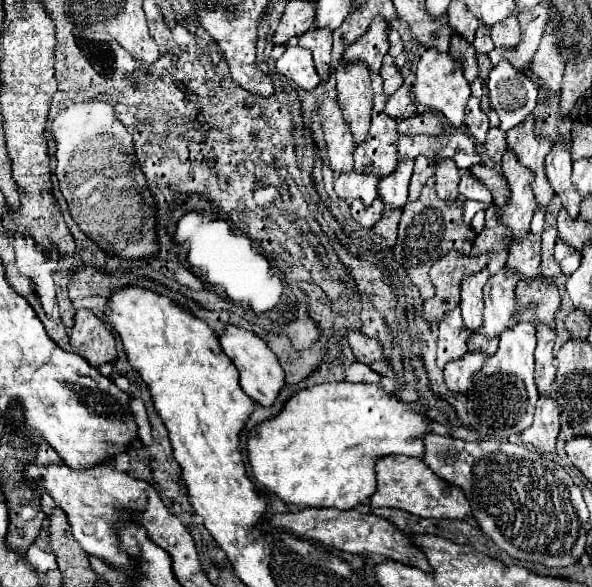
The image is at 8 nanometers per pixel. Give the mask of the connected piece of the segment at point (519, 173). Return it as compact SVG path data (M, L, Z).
M509 149L503 153L501 169L503 169L503 175L507 177L511 199L507 205L499 207L499 215L501 215L501 223L513 231L511 235L511 241L513 241L513 239L521 239L521 235L527 235L533 211L537 209L535 195L531 191L531 183L535 175Z

